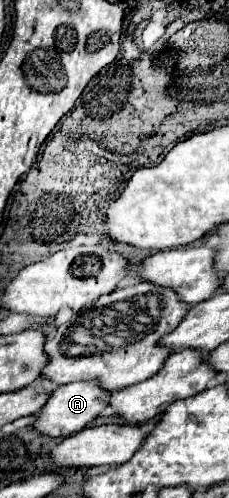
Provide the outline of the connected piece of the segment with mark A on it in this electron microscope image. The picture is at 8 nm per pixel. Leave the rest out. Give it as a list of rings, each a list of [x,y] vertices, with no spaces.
[[[72,382],[66,386],[58,386],[50,392],[50,400],[46,406],[38,412],[38,418],[34,422],[36,430],[48,436],[70,436],[80,430],[84,430],[88,424],[92,424],[94,418],[110,404],[110,394],[108,390],[102,390],[98,382]]]

